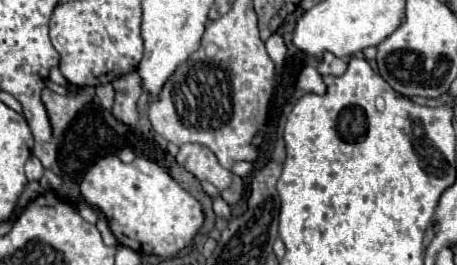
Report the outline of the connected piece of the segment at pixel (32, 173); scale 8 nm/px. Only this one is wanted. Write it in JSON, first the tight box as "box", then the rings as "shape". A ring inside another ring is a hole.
{"box":[26,155,44,181],"shape":[[[32,155],[32,157],[26,161],[26,177],[28,177],[30,181],[38,181],[38,179],[42,177],[42,173],[44,173],[44,167],[42,167],[40,159]]]}

